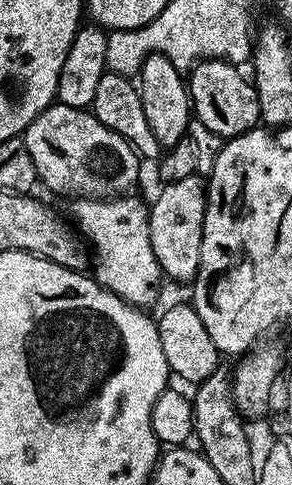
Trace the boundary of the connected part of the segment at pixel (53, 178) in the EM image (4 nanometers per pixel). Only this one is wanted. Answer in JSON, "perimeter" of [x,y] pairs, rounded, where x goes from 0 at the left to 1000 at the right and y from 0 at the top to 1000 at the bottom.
{"perimeter":[[[188,210],[151,225],[89,264],[82,287],[96,301],[96,318],[110,318],[110,334],[123,334],[123,359],[134,373],[161,379],[185,396],[236,408],[305,408],[315,412],[373,412],[397,404],[435,402],[445,388],[473,371],[473,338],[479,324],[469,309],[397,276],[397,268],[370,268],[356,252],[322,241],[318,229],[291,223],[250,223]]]}

